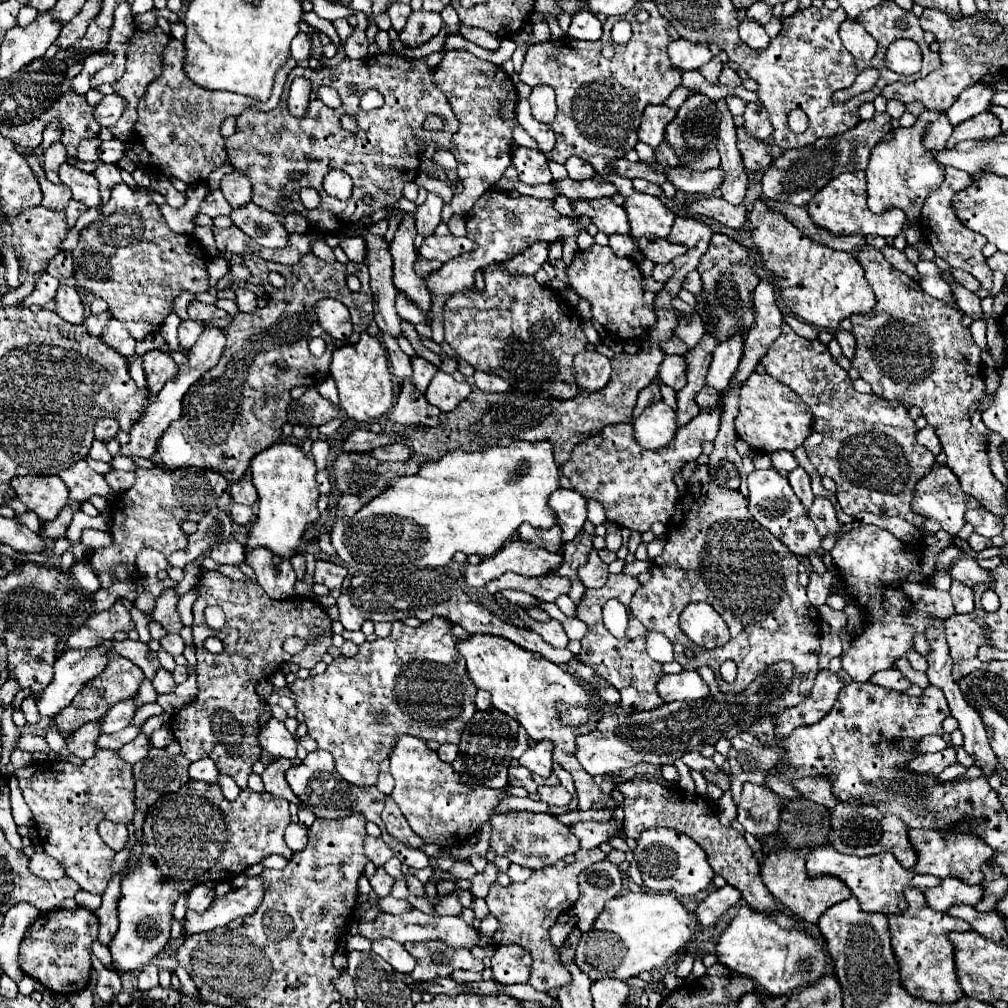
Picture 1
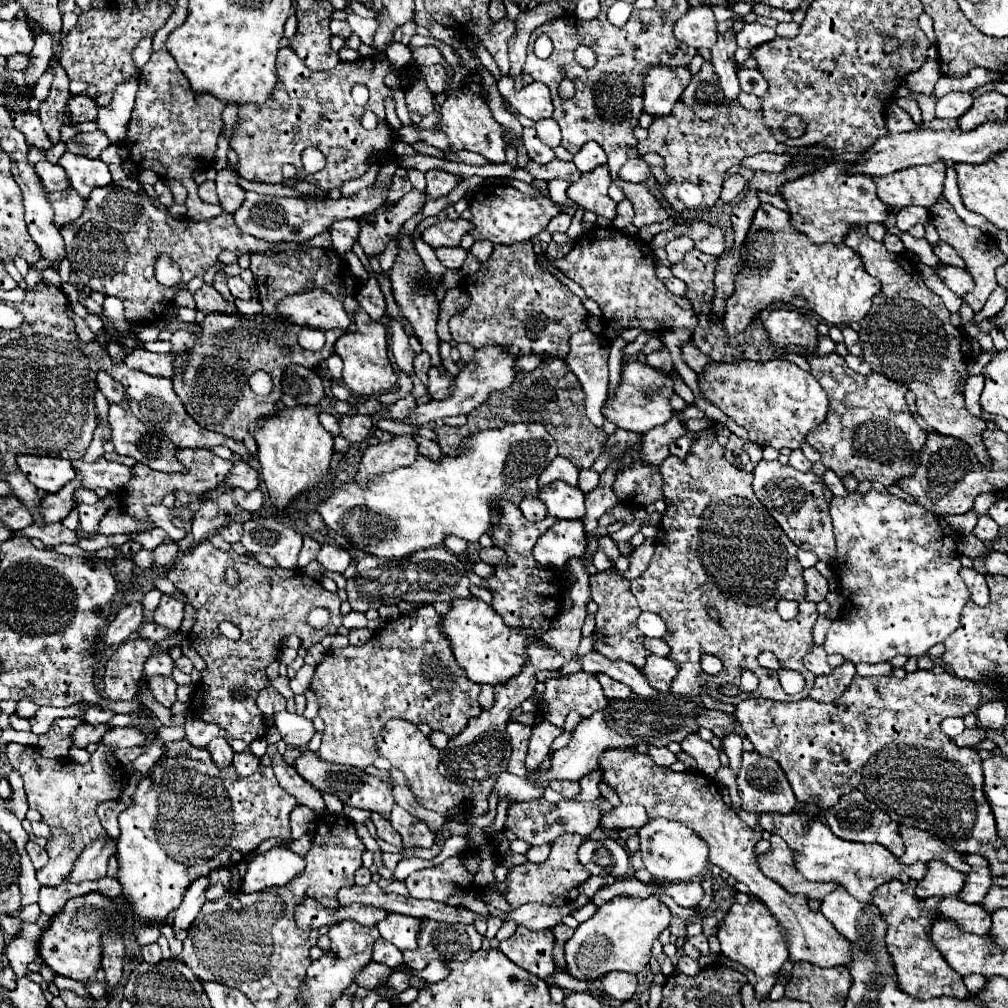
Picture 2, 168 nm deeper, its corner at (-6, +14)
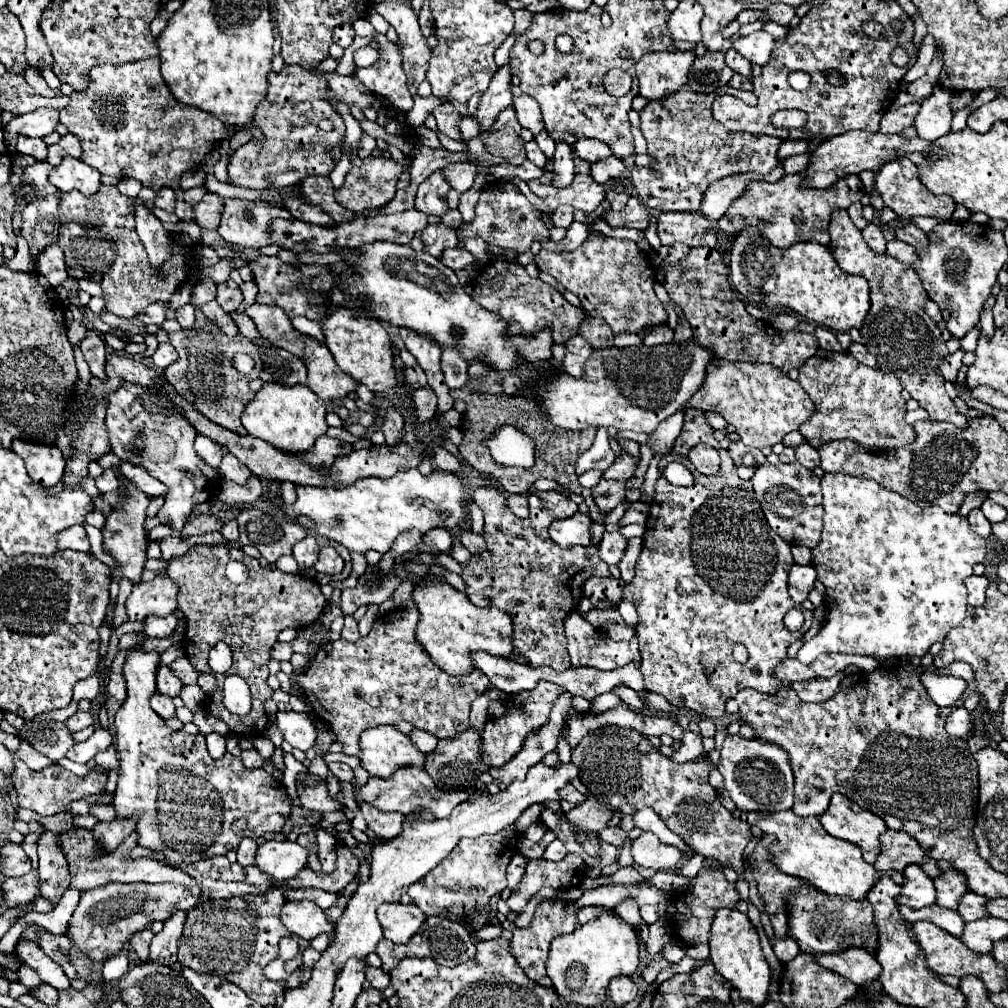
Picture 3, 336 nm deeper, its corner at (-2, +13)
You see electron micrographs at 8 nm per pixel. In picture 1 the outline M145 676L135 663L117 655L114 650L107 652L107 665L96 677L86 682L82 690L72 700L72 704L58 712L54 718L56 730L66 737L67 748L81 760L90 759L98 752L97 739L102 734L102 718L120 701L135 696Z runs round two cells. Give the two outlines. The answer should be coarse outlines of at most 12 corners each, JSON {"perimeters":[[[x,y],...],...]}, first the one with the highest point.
{"perimeters":[[[108,650],[105,669],[53,717],[67,737],[135,696],[140,667]],[[102,720],[84,723],[66,737],[67,748],[81,760],[98,752]]]}

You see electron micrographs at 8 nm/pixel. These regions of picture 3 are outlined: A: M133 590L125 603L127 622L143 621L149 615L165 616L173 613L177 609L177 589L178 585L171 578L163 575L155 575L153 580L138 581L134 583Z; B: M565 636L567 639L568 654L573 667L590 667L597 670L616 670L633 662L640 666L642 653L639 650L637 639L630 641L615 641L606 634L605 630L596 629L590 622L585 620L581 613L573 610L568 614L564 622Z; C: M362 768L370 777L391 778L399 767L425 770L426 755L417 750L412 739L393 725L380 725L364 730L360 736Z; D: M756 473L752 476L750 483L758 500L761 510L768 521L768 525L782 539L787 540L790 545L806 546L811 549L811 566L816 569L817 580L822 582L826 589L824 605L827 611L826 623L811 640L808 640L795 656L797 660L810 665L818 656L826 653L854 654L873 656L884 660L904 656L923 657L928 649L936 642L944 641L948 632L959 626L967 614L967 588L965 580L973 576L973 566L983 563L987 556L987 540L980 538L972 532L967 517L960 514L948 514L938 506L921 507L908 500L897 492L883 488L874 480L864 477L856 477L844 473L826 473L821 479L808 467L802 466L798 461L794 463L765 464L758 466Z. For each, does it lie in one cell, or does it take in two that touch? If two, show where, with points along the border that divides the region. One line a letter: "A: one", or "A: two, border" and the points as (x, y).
A: one
B: one
C: one
D: two, border (821, 479), (821, 534), (818, 543), (811, 549)

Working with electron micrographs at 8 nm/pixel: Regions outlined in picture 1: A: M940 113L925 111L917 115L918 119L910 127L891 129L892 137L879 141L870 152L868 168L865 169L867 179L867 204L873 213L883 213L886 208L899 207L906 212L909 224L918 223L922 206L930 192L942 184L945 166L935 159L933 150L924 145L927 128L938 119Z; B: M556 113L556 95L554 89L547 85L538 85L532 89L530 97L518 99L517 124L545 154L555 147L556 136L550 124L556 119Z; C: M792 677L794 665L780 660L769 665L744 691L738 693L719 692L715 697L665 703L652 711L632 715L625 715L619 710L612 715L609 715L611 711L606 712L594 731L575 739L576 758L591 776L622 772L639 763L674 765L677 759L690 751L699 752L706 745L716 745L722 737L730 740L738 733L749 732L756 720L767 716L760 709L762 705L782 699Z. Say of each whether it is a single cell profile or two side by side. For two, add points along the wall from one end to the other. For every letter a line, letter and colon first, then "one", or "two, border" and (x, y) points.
A: one
B: two, border (527, 98), (531, 113), (538, 120), (549, 124)
C: one

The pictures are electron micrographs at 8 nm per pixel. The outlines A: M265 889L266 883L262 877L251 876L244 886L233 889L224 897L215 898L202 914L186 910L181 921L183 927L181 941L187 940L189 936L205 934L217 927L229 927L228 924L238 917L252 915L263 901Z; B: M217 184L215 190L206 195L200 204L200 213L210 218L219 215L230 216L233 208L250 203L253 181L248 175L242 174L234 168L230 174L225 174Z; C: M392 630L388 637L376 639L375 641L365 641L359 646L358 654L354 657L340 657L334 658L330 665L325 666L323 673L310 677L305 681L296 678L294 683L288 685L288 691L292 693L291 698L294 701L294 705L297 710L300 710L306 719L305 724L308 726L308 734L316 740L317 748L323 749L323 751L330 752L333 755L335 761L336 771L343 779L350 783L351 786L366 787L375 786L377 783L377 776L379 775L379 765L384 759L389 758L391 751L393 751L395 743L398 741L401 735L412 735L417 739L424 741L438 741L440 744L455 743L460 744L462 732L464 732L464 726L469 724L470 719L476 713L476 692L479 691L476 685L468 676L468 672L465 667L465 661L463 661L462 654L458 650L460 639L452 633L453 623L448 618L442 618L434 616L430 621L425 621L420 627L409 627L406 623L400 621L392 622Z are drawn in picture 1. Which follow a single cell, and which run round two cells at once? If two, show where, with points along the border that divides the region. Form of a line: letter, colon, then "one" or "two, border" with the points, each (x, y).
A: one
B: two, border (216, 186), (224, 196), (233, 207)
C: one

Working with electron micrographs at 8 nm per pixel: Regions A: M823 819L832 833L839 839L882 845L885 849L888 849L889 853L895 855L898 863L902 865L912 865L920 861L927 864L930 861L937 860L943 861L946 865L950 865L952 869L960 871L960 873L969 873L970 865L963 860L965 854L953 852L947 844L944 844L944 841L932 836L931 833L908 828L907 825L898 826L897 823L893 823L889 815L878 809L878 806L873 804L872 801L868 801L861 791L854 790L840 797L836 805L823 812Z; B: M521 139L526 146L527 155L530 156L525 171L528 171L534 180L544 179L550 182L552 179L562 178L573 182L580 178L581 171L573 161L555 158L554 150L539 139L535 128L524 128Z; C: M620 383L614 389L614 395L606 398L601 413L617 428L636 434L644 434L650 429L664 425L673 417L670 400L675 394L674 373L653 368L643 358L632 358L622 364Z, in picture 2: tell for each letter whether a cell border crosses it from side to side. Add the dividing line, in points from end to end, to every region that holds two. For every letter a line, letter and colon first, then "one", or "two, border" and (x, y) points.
A: two, border (899, 826), (898, 832), (904, 850), (898, 858)
B: two, border (554, 157), (548, 164), (539, 164), (530, 158)
C: one

